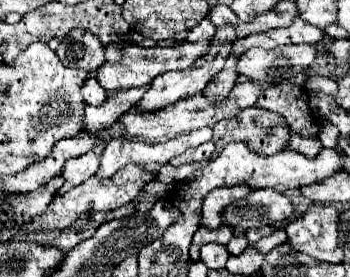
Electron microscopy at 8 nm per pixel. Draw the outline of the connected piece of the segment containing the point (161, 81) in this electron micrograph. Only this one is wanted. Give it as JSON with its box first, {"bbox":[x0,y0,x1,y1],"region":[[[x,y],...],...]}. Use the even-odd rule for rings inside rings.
{"bbox":[137,45,231,111],"region":[[[223,45],[223,49],[215,55],[215,59],[203,67],[189,67],[183,71],[159,75],[157,79],[153,79],[145,97],[137,103],[137,109],[157,111],[191,93],[203,91],[205,85],[217,75],[217,71],[223,69],[223,63],[229,57],[229,53],[231,53],[231,45]]]}

